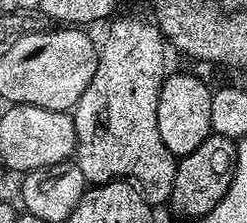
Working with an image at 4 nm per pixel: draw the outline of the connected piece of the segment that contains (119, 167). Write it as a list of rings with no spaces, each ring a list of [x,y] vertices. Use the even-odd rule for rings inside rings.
[[[122,17],[119,21],[113,21],[109,22],[110,34],[100,41],[96,75],[92,75],[92,83],[88,83],[84,95],[80,95],[72,110],[78,140],[76,164],[80,171],[84,171],[84,179],[91,186],[103,185],[105,181],[129,179],[141,188],[151,206],[165,206],[172,195],[172,183],[176,179],[178,166],[168,147],[164,147],[164,139],[160,139],[160,127],[156,127],[156,103],[160,99],[160,87],[168,76],[168,42],[153,20]]]

